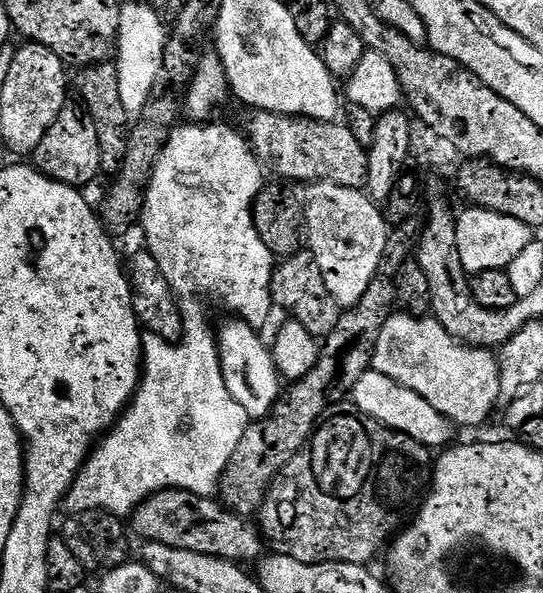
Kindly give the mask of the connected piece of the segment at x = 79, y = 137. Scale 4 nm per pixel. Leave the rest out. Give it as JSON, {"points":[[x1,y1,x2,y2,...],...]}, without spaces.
{"points":[[69,101,57,113,57,121,49,125,49,133,37,145,33,156,35,170,47,175,53,181,64,183,76,189,86,188,86,183,91,183,101,175,101,148,98,145,98,135,93,117,87,112,82,102]]}

